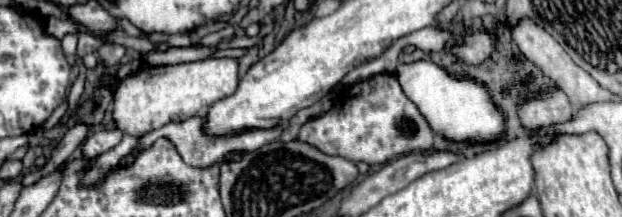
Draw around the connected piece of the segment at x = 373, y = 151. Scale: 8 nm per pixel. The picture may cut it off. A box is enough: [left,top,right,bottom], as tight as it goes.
[298,74,434,164]

